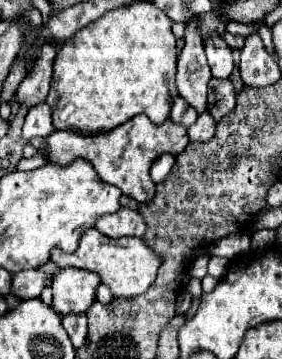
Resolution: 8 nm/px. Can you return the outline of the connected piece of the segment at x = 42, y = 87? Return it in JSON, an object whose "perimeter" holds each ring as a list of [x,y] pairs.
{"perimeter":[[[46,47],[46,51],[42,51],[42,55],[38,57],[38,63],[34,63],[34,71],[30,71],[30,75],[26,75],[26,79],[20,83],[20,87],[16,91],[16,101],[20,105],[26,105],[30,109],[36,103],[46,101],[50,81],[52,81],[54,57],[56,57],[54,47]]]}

